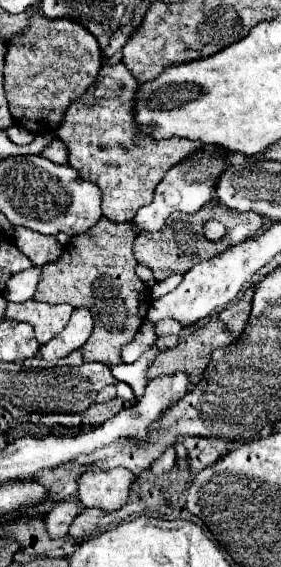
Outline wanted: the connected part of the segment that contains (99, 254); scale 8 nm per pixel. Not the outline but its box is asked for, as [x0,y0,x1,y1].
[34,216,152,366]

